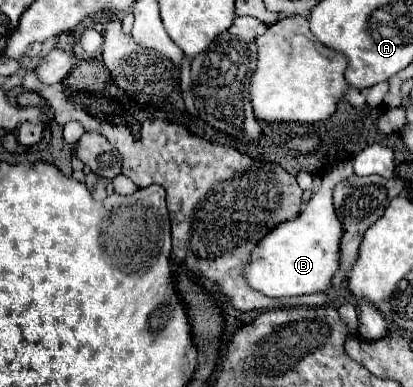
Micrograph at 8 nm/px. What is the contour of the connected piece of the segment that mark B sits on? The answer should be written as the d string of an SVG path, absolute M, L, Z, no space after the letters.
M352 159L334 163L324 175L316 195L306 203L296 219L278 223L270 233L266 233L256 247L252 249L246 265L244 279L246 283L268 295L268 297L288 297L288 295L306 295L320 293L330 287L330 279L338 269L338 243L342 237L342 225L334 215L332 189L354 175Z

